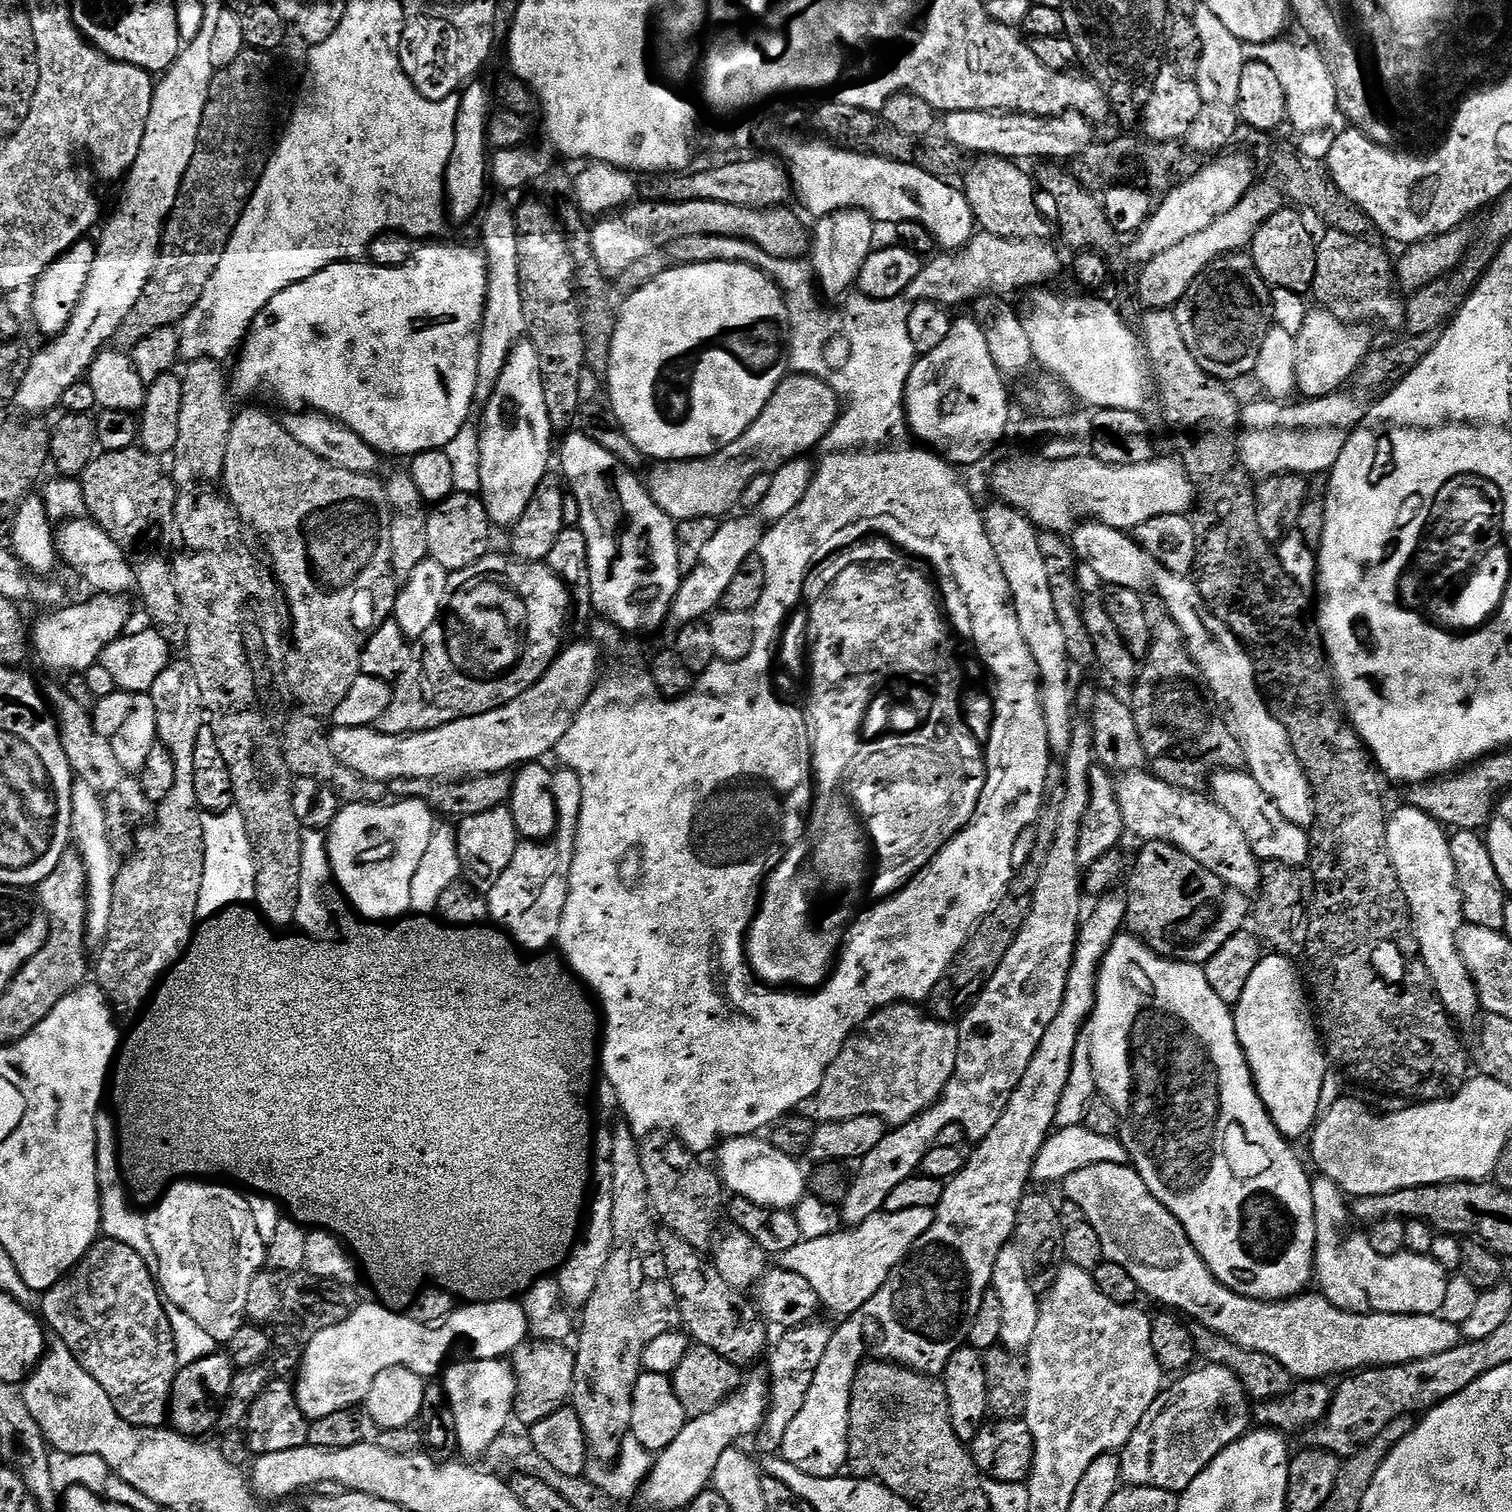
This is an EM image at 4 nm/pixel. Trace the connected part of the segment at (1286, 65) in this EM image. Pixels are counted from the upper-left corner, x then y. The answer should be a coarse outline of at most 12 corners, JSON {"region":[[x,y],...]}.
{"region":[[1311,42],[1249,45],[1289,94],[1289,125],[1302,134],[1337,119],[1337,91]]}

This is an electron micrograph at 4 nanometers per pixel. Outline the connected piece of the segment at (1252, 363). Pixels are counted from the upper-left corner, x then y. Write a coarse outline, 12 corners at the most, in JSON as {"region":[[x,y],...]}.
{"region":[[1229,254],[1175,305],[1182,339],[1225,382],[1251,377],[1273,289]]}

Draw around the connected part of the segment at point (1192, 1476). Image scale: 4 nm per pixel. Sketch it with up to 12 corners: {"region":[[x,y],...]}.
{"region":[[1205,1363],[1151,1421],[1140,1476],[1177,1494],[1249,1431],[1240,1377]]}

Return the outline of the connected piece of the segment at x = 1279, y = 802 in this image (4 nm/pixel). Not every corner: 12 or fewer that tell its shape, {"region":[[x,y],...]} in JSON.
{"region":[[1077,523],[1070,543],[1108,586],[1162,598],[1248,775],[1311,829],[1312,787],[1268,712],[1251,655],[1197,581],[1127,531]]}

